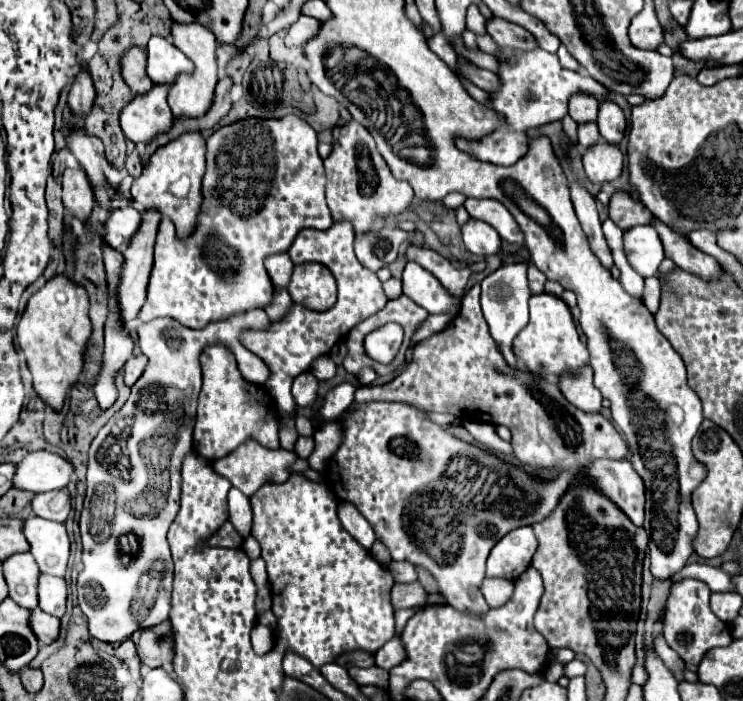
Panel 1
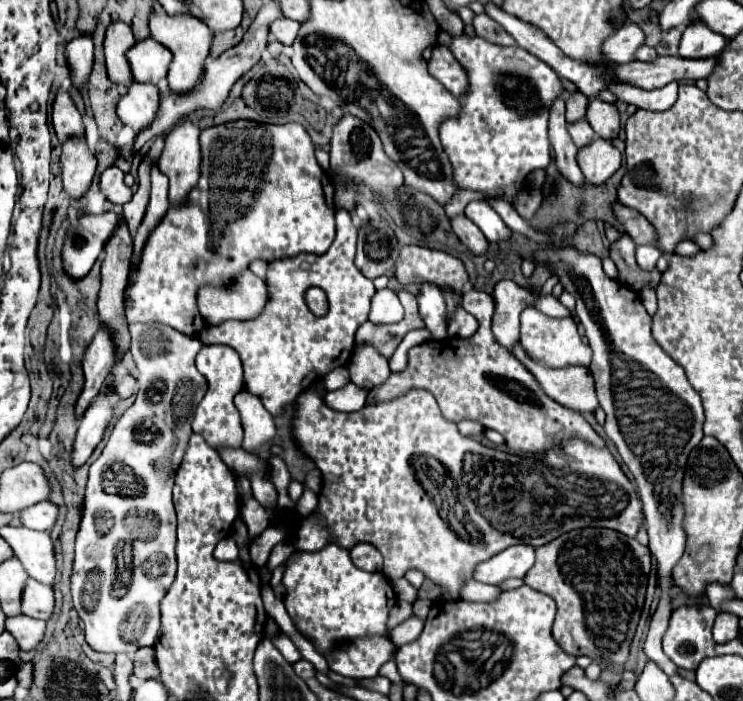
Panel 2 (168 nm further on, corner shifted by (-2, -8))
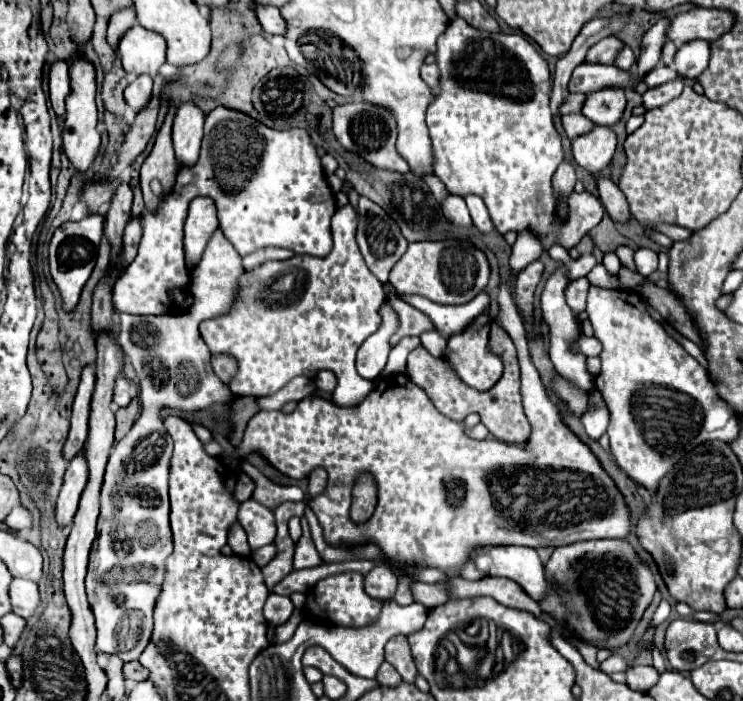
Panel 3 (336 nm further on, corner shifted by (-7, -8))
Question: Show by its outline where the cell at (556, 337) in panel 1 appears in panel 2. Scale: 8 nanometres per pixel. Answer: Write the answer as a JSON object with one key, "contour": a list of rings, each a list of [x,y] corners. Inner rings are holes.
{"contour":[[[526,308],[522,312],[522,332],[520,332],[520,346],[528,352],[528,356],[536,362],[544,362],[548,368],[564,368],[564,366],[588,366],[592,358],[592,350],[580,340],[576,322],[568,318],[552,318],[542,314],[536,308]]]}

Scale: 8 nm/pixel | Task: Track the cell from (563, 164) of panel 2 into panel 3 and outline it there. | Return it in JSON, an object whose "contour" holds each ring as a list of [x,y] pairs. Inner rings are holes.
{"contour":[[[619,14],[619,16],[613,16],[613,18],[593,18],[591,22],[587,22],[581,28],[581,32],[575,38],[571,50],[557,60],[555,78],[553,78],[553,92],[551,92],[551,110],[553,110],[553,114],[559,114],[559,104],[569,94],[567,82],[571,78],[571,70],[583,62],[587,50],[595,42],[599,42],[601,38],[605,38],[605,36],[613,34],[615,30],[619,30],[619,22],[623,22],[623,18],[627,18],[627,16]]]}

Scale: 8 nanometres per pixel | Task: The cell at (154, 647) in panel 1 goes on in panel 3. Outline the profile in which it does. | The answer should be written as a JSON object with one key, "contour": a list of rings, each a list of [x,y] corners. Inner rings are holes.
{"contour":[[[135,660],[135,662],[129,662],[129,664],[123,666],[123,676],[129,678],[129,680],[141,682],[141,680],[147,680],[147,668],[143,668],[143,666]]]}

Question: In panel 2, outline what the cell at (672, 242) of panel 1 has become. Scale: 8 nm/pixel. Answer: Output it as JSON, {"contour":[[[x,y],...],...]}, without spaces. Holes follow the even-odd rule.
{"contour":[[[616,202],[614,208],[616,208],[616,216],[622,222],[624,230],[634,238],[636,244],[648,244],[648,246],[660,248],[656,228],[650,226],[650,222],[646,218],[642,218],[640,212],[636,212],[628,206],[620,206],[620,202]]]}

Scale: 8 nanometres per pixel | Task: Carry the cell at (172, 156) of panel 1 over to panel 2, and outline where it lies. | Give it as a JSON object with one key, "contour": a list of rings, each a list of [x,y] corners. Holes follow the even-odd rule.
{"contour":[[[186,120],[174,126],[166,136],[166,146],[158,158],[158,168],[170,180],[170,206],[186,202],[188,192],[200,178],[200,128]]]}

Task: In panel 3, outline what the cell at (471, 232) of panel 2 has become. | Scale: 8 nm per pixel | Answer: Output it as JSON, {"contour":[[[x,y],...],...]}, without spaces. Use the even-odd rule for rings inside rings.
{"contour":[[[449,194],[443,202],[441,202],[441,212],[447,220],[451,220],[453,224],[457,226],[463,226],[463,228],[471,228],[473,222],[471,222],[471,216],[469,216],[469,210],[463,202],[461,196],[455,196],[455,194]]]}

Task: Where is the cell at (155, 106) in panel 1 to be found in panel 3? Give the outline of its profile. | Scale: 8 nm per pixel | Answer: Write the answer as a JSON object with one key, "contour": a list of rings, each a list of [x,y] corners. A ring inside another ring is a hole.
{"contour":[[[141,74],[135,82],[131,82],[131,84],[125,88],[125,100],[127,100],[127,104],[137,112],[137,110],[141,110],[141,108],[147,104],[147,98],[151,96],[151,90],[153,90],[153,80],[151,80],[151,76]]]}

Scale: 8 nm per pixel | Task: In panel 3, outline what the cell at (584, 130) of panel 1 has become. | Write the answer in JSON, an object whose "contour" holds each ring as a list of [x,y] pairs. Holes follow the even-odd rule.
{"contour":[[[567,114],[561,118],[561,124],[563,124],[569,140],[577,138],[579,134],[587,134],[587,130],[593,128],[593,122],[589,118],[585,118],[583,114]]]}

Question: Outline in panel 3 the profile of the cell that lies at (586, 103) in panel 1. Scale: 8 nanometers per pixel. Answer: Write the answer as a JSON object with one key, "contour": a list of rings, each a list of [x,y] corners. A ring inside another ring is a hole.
{"contour":[[[569,94],[569,96],[563,100],[563,104],[559,106],[559,114],[581,112],[583,102],[585,102],[585,96],[583,96],[583,94]]]}

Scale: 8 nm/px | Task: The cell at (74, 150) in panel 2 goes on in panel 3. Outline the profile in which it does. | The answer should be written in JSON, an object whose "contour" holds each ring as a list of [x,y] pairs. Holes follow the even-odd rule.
{"contour":[[[79,56],[77,60],[71,62],[69,80],[71,80],[71,92],[65,100],[67,114],[65,114],[65,128],[63,128],[63,148],[77,170],[87,170],[95,160],[101,144],[101,134],[97,130],[97,106],[95,106],[95,88],[97,88],[95,66],[83,56]]]}

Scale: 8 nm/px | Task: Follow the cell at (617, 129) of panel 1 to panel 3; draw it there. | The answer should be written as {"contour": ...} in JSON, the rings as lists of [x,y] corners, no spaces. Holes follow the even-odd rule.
{"contour":[[[613,86],[597,90],[595,94],[587,94],[581,112],[595,124],[613,126],[623,116],[623,110],[625,110],[623,88]]]}

